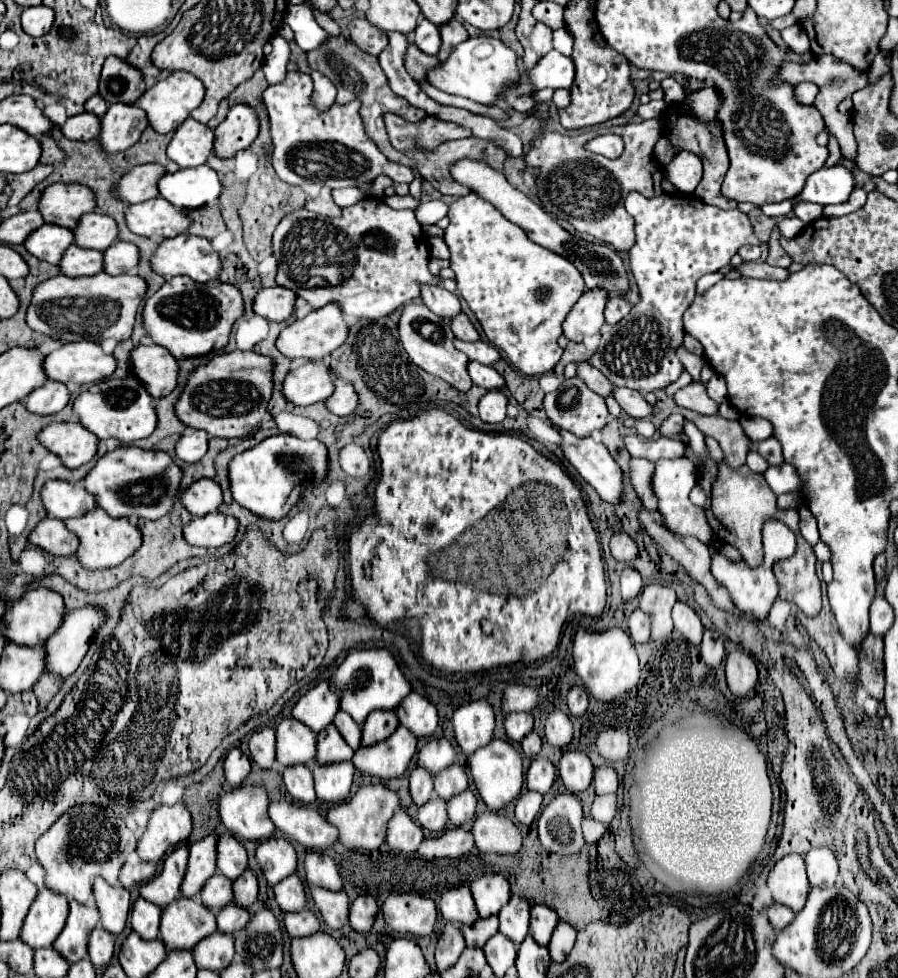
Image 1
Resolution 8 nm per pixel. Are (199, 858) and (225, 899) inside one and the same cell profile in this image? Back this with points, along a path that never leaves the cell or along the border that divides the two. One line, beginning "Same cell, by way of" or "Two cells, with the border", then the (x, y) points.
Two cells, with the border (198, 897), (206, 881), (217, 872)

